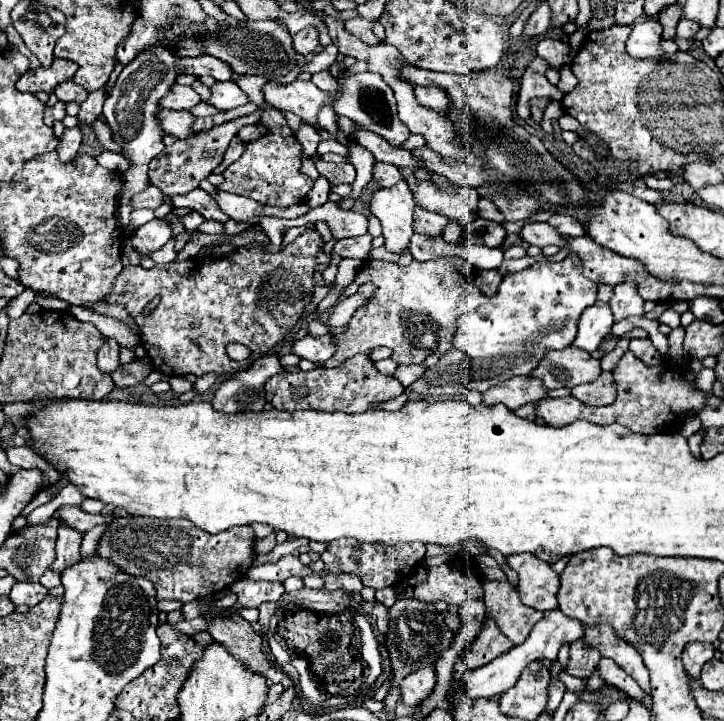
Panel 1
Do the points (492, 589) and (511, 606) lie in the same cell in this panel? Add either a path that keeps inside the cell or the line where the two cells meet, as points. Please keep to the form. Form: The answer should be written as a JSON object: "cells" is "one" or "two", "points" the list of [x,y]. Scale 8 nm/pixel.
{"cells":"one","points":[[500,600]]}

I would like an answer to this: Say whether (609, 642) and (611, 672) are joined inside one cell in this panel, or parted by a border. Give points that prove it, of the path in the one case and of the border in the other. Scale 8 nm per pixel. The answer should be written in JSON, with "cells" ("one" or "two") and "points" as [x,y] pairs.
{"cells":"two","points":[[603,657],[611,658],[618,666],[621,666],[640,685],[640,688],[645,693]]}

